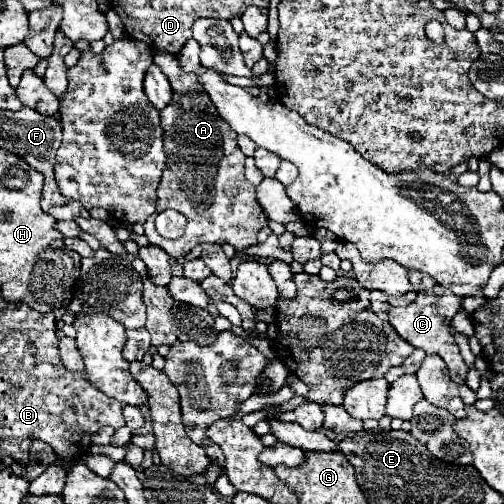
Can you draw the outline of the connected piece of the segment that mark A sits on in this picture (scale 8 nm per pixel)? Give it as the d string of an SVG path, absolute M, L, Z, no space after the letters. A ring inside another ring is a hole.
M156 51L154 63L164 71L174 91L172 101L160 111L166 167L158 185L156 213L164 209L178 209L186 215L188 225L178 241L170 241L158 235L154 229L154 219L150 217L144 223L146 237L152 245L160 245L170 257L176 259L190 253L198 243L228 243L236 251L256 245L258 231L268 225L268 217L256 201L254 187L244 177L246 157L236 143L236 131L232 131L218 115L214 103L198 81L198 75L180 69L176 55ZM220 207L222 215L216 215Z

